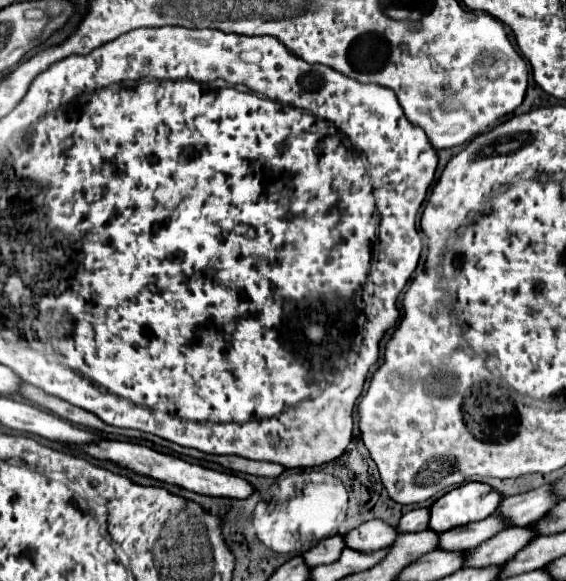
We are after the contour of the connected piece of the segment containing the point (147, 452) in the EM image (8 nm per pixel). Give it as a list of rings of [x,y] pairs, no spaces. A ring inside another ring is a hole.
[[[102,440],[102,444],[90,444],[90,446],[80,446],[80,450],[84,450],[86,454],[98,458],[98,460],[110,460],[116,462],[124,468],[130,468],[138,474],[144,476],[152,476],[160,482],[168,482],[168,484],[176,484],[180,488],[186,488],[190,492],[198,492],[198,494],[206,494],[206,496],[222,496],[222,498],[236,498],[236,500],[244,500],[248,496],[254,494],[254,486],[230,472],[218,472],[212,468],[204,468],[200,464],[190,464],[186,460],[180,460],[176,456],[170,454],[162,454],[156,452],[148,446],[142,444],[132,444],[132,442],[116,442],[116,440]]]

